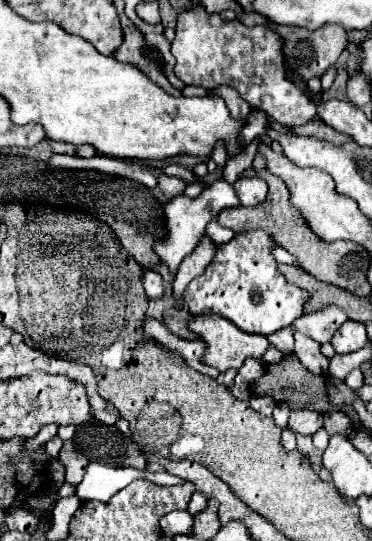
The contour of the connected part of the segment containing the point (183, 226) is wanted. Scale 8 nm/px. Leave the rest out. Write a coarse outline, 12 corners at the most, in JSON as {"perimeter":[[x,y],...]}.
{"perimeter":[[224,178],[166,206],[168,236],[154,244],[176,274],[204,226],[240,198]]}

